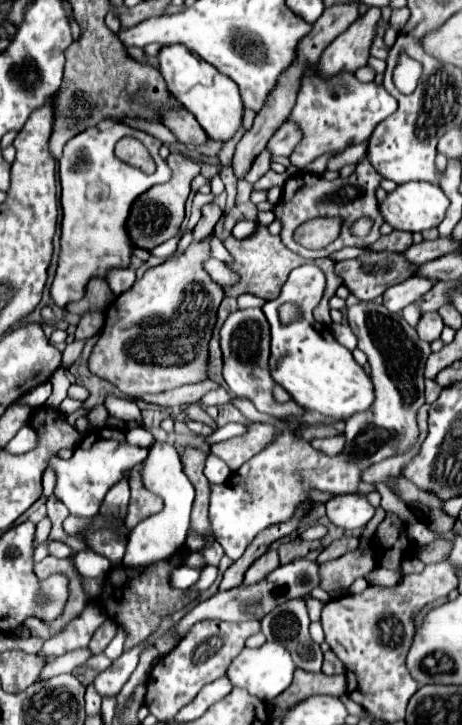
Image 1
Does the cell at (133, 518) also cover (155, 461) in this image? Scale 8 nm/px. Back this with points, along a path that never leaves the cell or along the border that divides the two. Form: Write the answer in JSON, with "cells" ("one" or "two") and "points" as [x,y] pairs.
{"cells":"two","points":[[130,532],[140,522],[146,520],[146,518],[161,512],[164,507],[163,500],[149,490],[146,490],[141,483],[139,477],[140,466]]}

